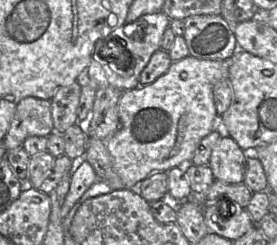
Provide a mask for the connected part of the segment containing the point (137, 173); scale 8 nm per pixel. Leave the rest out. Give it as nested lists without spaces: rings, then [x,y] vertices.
[[[188,55],[172,62],[168,71],[149,85],[139,85],[123,91],[118,104],[118,127],[115,133],[105,140],[106,147],[113,159],[115,172],[121,178],[125,189],[136,189],[137,185],[156,172],[168,172],[170,169],[192,164],[199,142],[219,123],[213,88],[214,85],[229,77],[228,61],[203,60]]]

